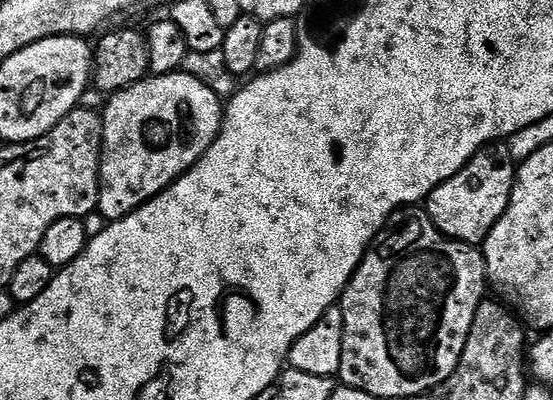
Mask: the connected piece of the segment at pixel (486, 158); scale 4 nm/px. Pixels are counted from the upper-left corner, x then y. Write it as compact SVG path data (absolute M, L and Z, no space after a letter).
M492 143L486 145L471 158L465 168L457 171L457 175L445 179L445 183L441 183L430 193L425 202L429 219L446 237L452 237L455 241L463 241L466 245L482 246L489 231L493 231L497 219L501 219L501 215L505 215L505 211L509 207L509 199L515 186L516 172L517 162L515 156L511 154L510 144Z

